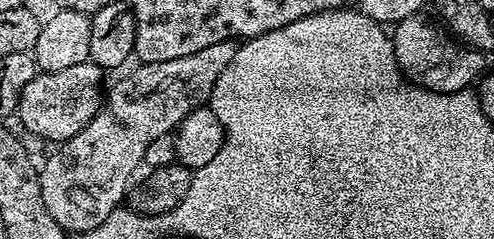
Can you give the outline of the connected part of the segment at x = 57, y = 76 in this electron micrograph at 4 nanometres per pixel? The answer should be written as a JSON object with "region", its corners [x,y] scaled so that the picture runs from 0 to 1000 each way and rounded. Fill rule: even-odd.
{"region":[[[186,259],[146,272],[138,289],[97,297],[71,314],[36,427],[32,498],[38,498],[69,565],[103,582],[109,607],[123,607],[136,582],[154,573],[198,485],[211,444],[211,364],[206,381],[209,285]]]}

